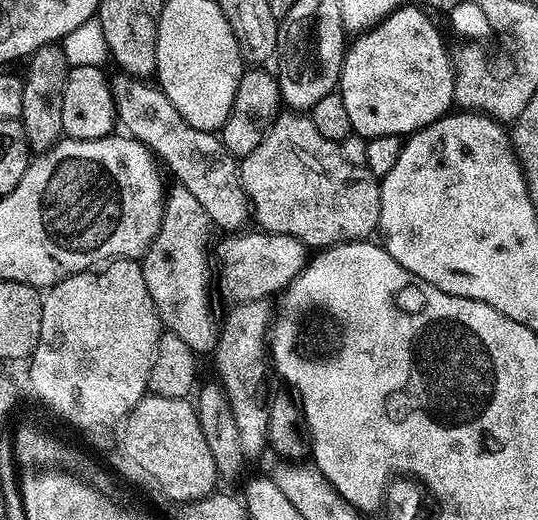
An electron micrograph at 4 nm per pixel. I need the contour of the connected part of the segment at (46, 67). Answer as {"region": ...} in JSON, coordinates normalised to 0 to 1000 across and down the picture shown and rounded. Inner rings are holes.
{"region":[[[91,83],[58,104],[43,138],[43,215],[35,233],[50,254],[54,287],[82,292],[117,265],[117,175],[132,133],[115,87]]]}

